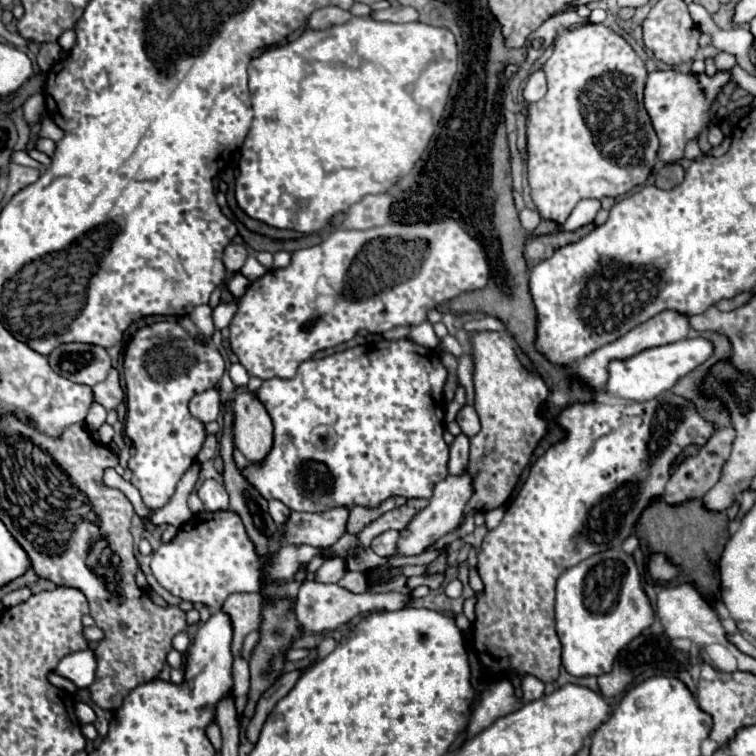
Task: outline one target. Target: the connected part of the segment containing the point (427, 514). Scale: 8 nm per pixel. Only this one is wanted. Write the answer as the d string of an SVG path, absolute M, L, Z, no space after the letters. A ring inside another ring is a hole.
M470 474L448 476L446 480L438 482L438 486L434 486L434 492L432 492L428 504L408 522L408 526L404 530L400 530L400 538L398 538L394 556L418 556L428 546L438 542L442 536L454 532L462 522L464 506L470 500L470 496L472 496L472 478L470 478Z

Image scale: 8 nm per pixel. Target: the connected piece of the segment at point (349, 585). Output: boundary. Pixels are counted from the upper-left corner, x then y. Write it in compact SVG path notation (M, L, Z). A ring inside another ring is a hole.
M347 570L344 577L337 584L346 588L346 590L350 590L350 592L354 592L354 594L360 594L360 592L368 590L364 572Z

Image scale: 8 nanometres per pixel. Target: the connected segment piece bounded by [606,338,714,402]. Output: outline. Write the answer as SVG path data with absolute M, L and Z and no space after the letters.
M684 338L680 342L672 342L658 348L642 350L640 354L628 358L628 360L614 360L608 366L610 378L606 384L606 394L612 398L624 398L634 402L646 402L650 398L656 398L658 394L670 390L678 380L682 380L686 374L696 370L702 362L706 362L714 352L714 344L706 338Z

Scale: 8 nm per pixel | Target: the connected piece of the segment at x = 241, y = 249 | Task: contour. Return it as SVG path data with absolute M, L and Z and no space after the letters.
M228 244L228 246L224 248L222 260L224 260L224 266L226 266L228 274L240 272L240 268L242 268L244 262L246 262L246 258L248 258L248 250L246 250L244 244Z

